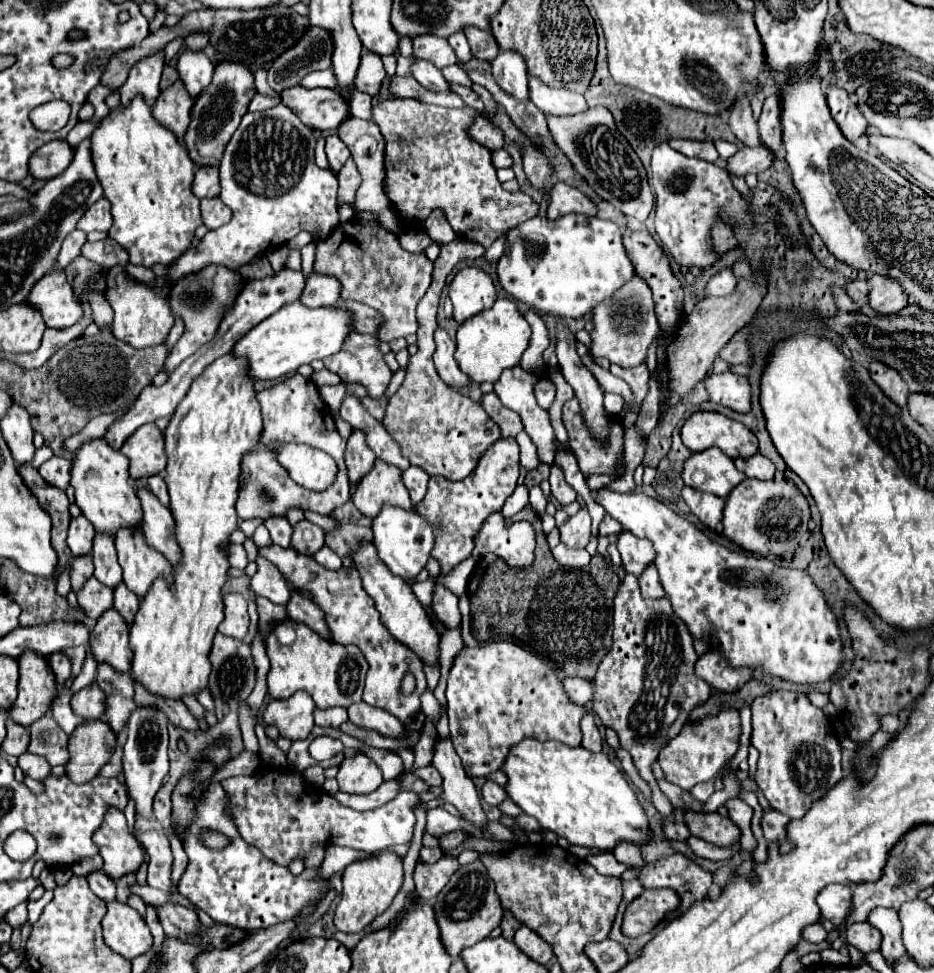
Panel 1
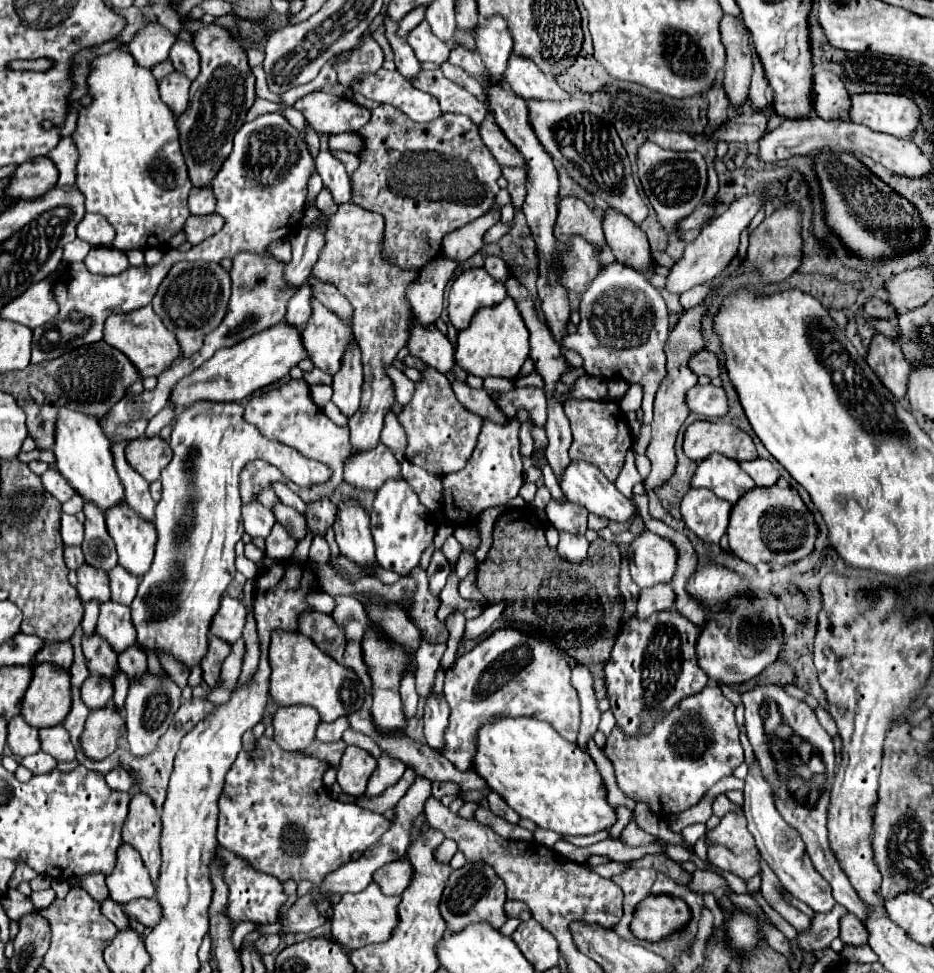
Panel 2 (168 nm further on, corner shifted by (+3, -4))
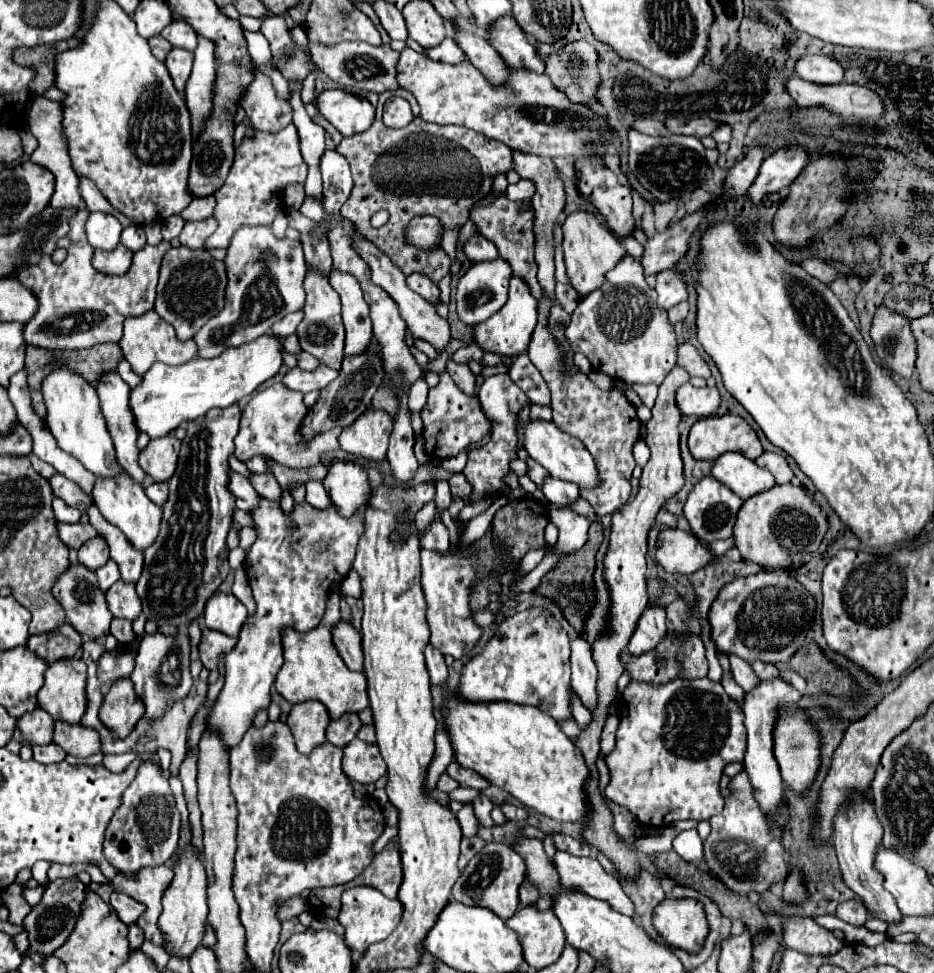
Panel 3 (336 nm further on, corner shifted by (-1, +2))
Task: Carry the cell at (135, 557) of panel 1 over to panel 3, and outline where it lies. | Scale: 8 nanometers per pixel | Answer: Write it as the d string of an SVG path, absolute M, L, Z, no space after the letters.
M120 473L114 479L96 479L94 503L100 509L100 513L104 515L104 519L110 525L116 525L124 533L124 537L130 541L130 545L134 545L134 549L146 551L154 543L154 537L158 537L162 507L152 503L146 497L142 485L134 483L126 473Z

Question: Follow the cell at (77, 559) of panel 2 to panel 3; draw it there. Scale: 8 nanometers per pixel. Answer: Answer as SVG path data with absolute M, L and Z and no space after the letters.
M58 523L58 531L60 531L60 539L70 547L70 549L76 549L76 547L82 547L82 543L86 543L88 539L96 537L98 531L90 525L90 523L74 523L74 525L64 525L64 523Z

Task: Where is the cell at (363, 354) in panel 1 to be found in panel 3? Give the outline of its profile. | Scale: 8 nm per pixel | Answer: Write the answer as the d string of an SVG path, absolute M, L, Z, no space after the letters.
M308 269L304 289L306 289L304 319L298 325L300 347L306 353L318 357L322 365L328 365L328 367L340 371L340 363L344 359L344 353L342 353L344 351L344 327L342 327L342 317L340 317L340 297L330 287L328 279L322 277L320 273L314 273L312 269Z

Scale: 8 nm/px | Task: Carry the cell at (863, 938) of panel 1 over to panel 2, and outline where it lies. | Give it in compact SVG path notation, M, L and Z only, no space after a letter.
M848 913L840 919L840 939L846 943L846 945L864 945L866 943L866 927L864 923Z

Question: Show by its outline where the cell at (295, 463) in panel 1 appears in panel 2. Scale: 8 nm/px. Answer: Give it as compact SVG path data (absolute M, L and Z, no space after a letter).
M194 403L194 407L190 407L190 411L182 411L182 415L178 415L176 419L176 425L174 425L174 431L172 431L172 437L170 437L169 444L174 449L174 457L172 461L168 463L168 467L162 471L162 499L160 503L156 505L156 519L154 519L154 525L156 525L156 531L158 531L158 541L156 541L156 555L154 555L154 561L150 565L150 569L146 571L146 575L142 577L140 581L140 587L138 587L138 593L132 601L132 621L134 621L134 627L138 631L138 643L150 647L152 651L156 651L156 647L172 653L174 657L178 657L188 669L192 665L198 665L202 655L206 653L206 647L208 647L208 629L210 629L210 621L214 617L214 613L218 611L220 607L220 597L222 593L226 591L228 583L234 579L234 573L236 573L236 567L234 567L234 545L242 539L244 531L242 531L242 517L240 517L240 507L242 507L242 499L240 499L240 493L238 493L238 475L242 471L242 467L250 461L250 459L266 459L268 463L274 463L282 473L286 473L288 479L292 479L294 483L298 483L300 487L310 487L314 483L322 483L330 477L330 469L318 461L310 461L302 455L298 455L298 451L290 449L290 447L282 447L280 443L274 443L270 439L262 439L262 435L258 435L258 429L256 427L250 427L244 419L242 419L242 411L244 407L240 403Z

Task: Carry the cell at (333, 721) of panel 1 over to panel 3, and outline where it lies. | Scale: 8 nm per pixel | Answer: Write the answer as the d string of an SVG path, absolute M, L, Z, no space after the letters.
M346 713L346 717L340 717L338 721L330 721L330 725L326 729L326 739L332 745L344 747L356 737L356 731L360 729L360 725L362 723L356 713Z

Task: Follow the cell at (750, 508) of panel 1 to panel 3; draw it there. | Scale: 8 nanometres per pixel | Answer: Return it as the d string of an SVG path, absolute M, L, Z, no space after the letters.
M786 483L744 501L734 525L734 543L746 561L754 561L764 569L790 569L802 565L820 547L826 529L828 523L812 497L802 487Z

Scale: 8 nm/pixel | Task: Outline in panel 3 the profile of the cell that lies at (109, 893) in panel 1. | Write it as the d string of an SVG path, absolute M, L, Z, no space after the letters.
M136 923L128 925L128 941L130 941L130 949L138 949L144 941L144 933L142 933L142 929L138 929Z

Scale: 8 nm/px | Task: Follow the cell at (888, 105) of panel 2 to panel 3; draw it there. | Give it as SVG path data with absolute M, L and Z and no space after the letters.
M790 77L788 79L788 91L796 99L800 107L822 107L828 113L834 115L844 115L844 117L856 117L864 121L878 121L886 113L884 101L874 95L872 89L862 87L862 85L850 85L850 83L838 83L838 85L812 85L800 77Z

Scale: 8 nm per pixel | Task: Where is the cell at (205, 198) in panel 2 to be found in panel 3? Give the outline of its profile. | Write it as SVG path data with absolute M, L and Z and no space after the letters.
M194 197L192 203L180 213L186 221L202 221L212 217L216 199L214 197Z

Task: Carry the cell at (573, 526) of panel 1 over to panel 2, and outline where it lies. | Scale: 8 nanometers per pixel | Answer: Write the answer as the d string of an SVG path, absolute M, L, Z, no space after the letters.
M550 499L550 503L546 505L546 515L558 531L578 531L580 535L584 535L584 531L588 529L588 511L578 503Z

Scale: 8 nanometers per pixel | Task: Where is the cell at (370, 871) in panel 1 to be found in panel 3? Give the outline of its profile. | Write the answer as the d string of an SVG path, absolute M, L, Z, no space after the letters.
M352 887L342 893L342 909L338 915L340 925L344 927L344 941L350 949L364 953L368 945L384 941L400 923L402 919L402 903L398 899L388 899L386 895L378 893L378 889L370 887Z

